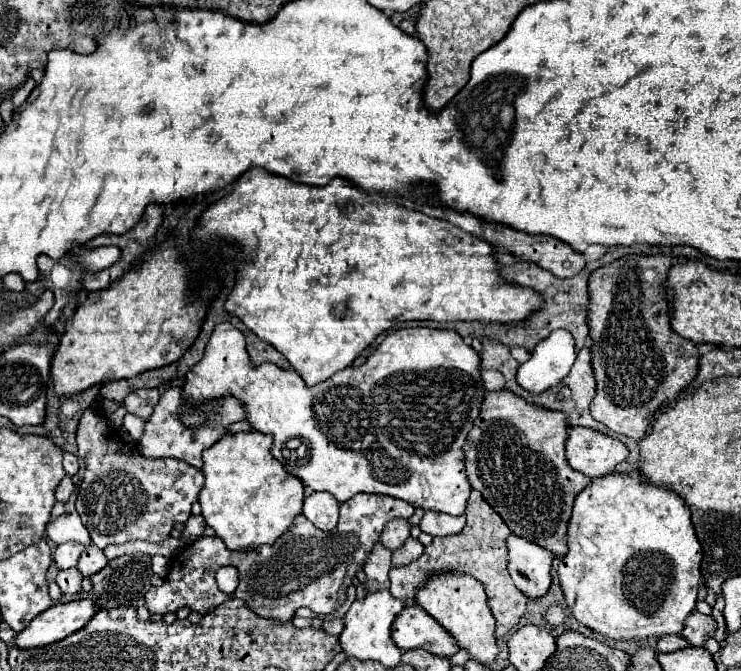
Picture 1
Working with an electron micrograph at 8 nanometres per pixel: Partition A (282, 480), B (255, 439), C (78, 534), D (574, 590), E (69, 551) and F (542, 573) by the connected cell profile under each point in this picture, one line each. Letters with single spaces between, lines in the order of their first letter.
A B
C
D
E
F

